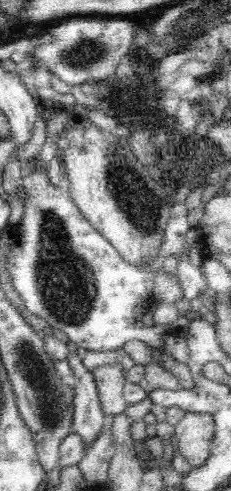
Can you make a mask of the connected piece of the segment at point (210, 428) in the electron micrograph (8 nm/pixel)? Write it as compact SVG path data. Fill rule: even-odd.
M186 413L184 418L174 426L173 443L182 455L198 469L207 462L212 452L212 439L215 433L215 421L208 413Z

